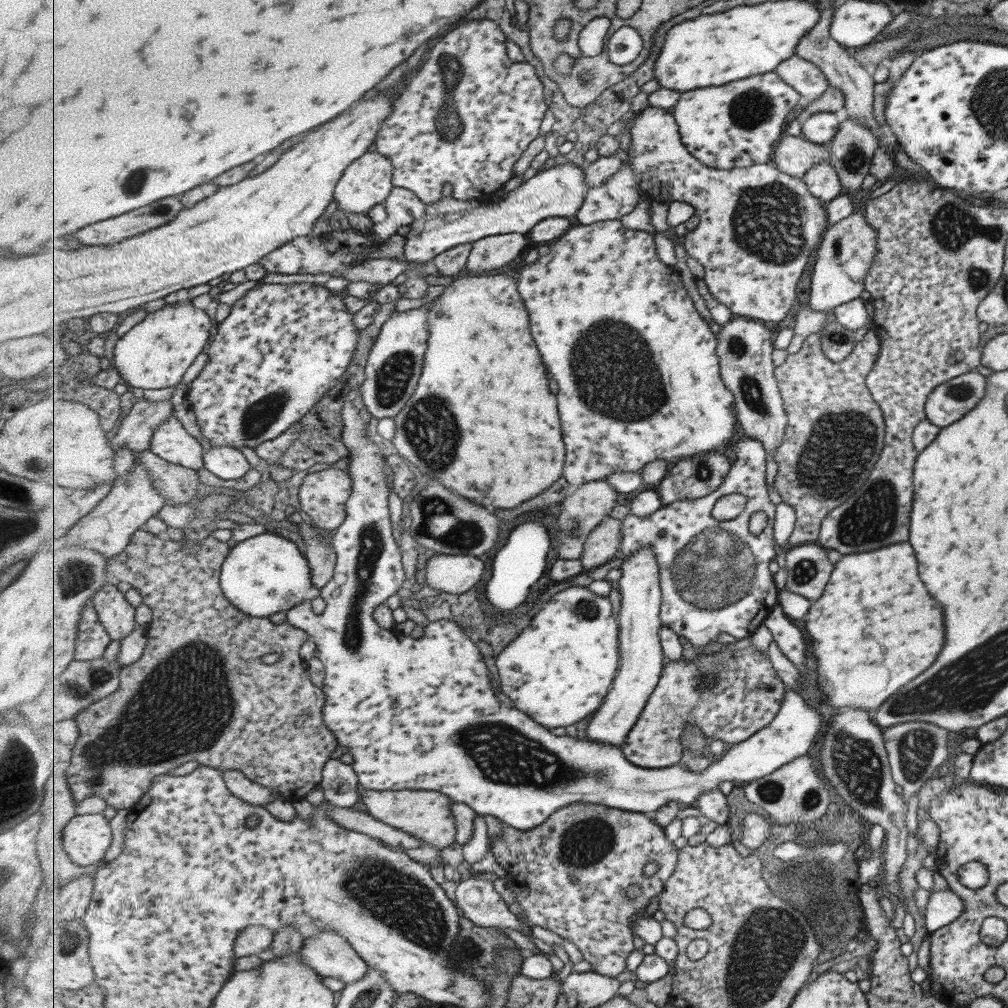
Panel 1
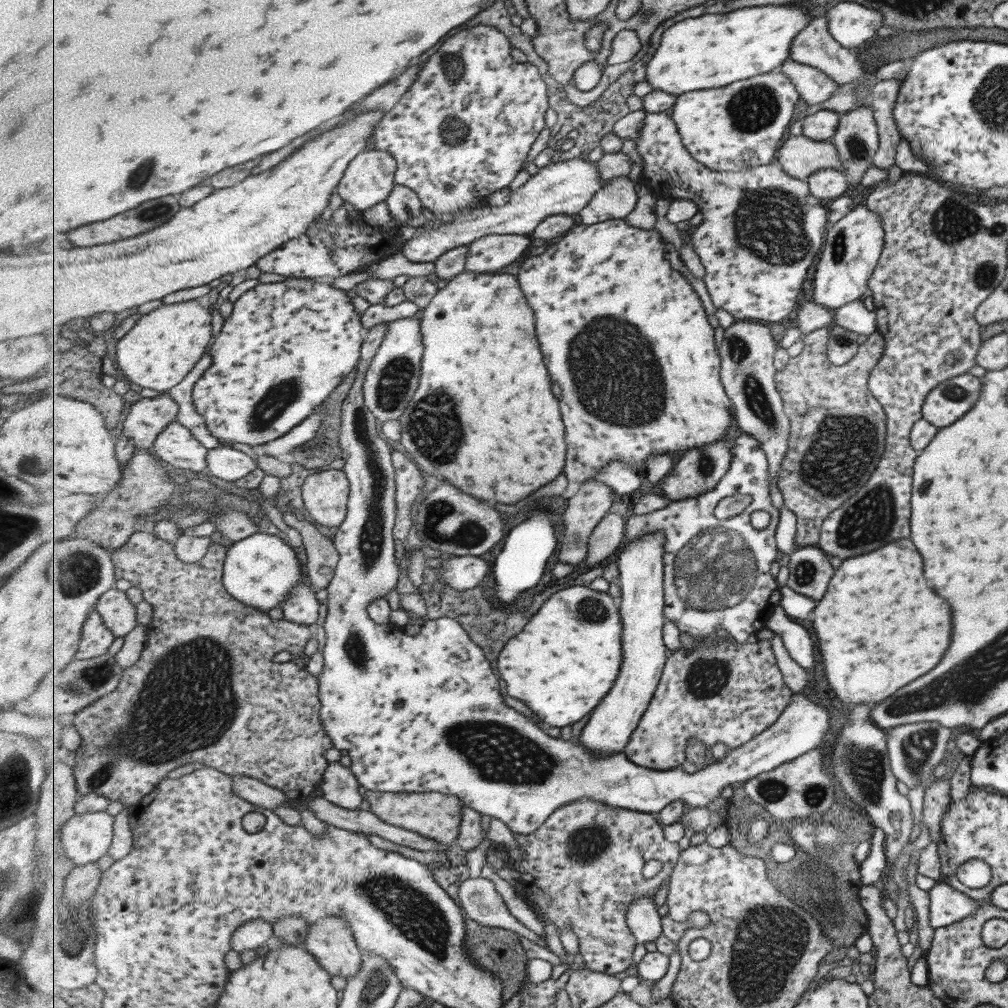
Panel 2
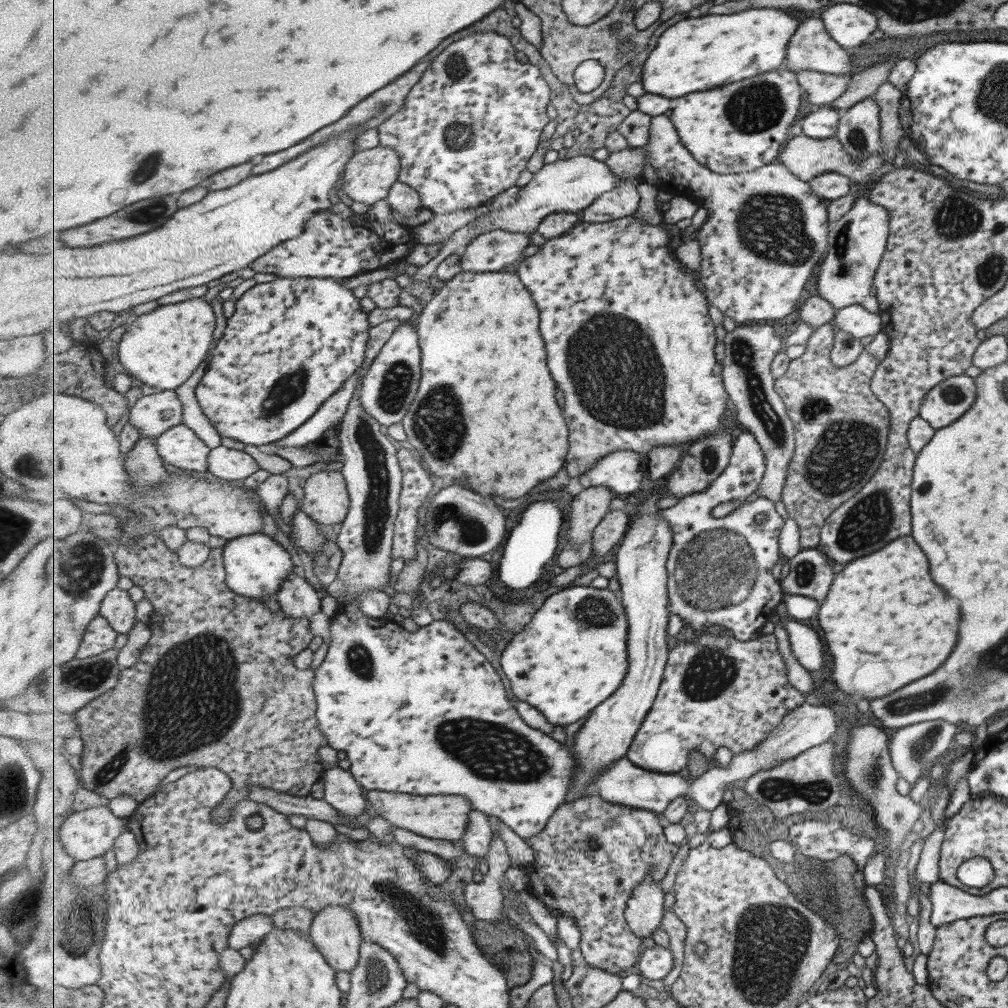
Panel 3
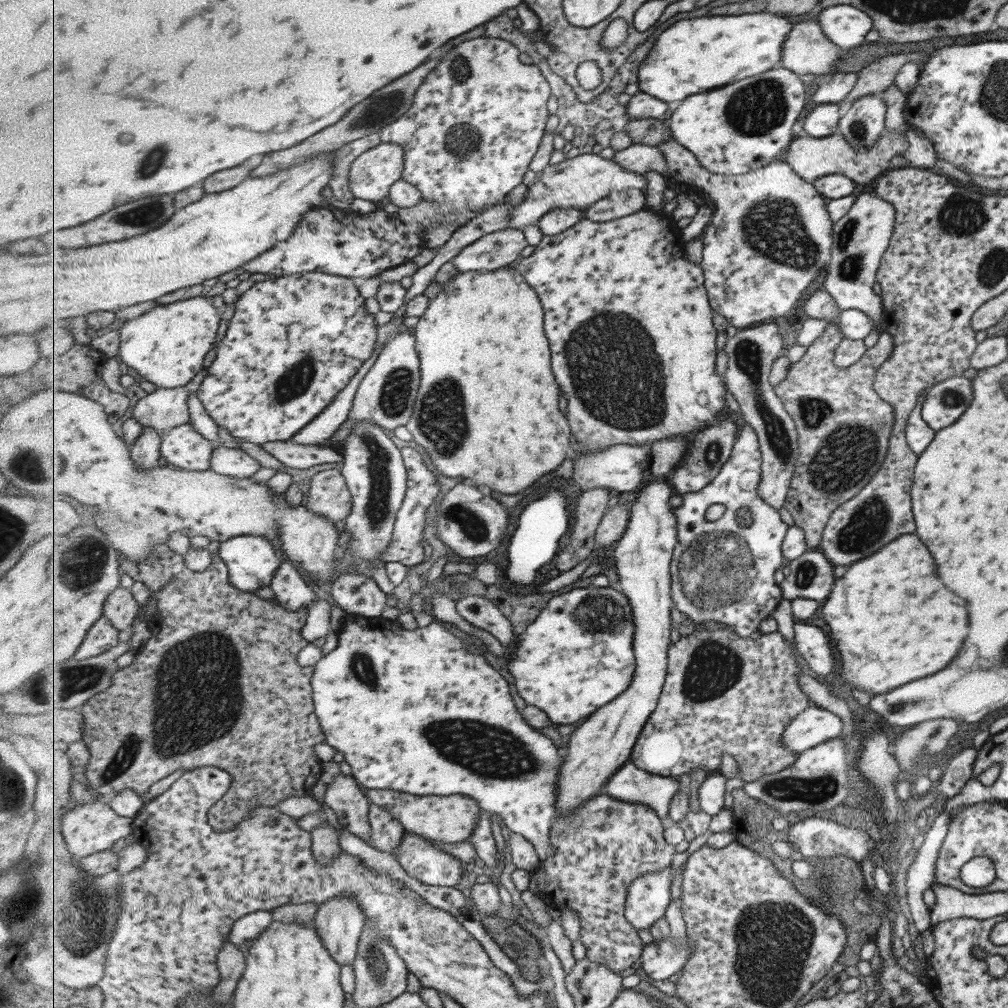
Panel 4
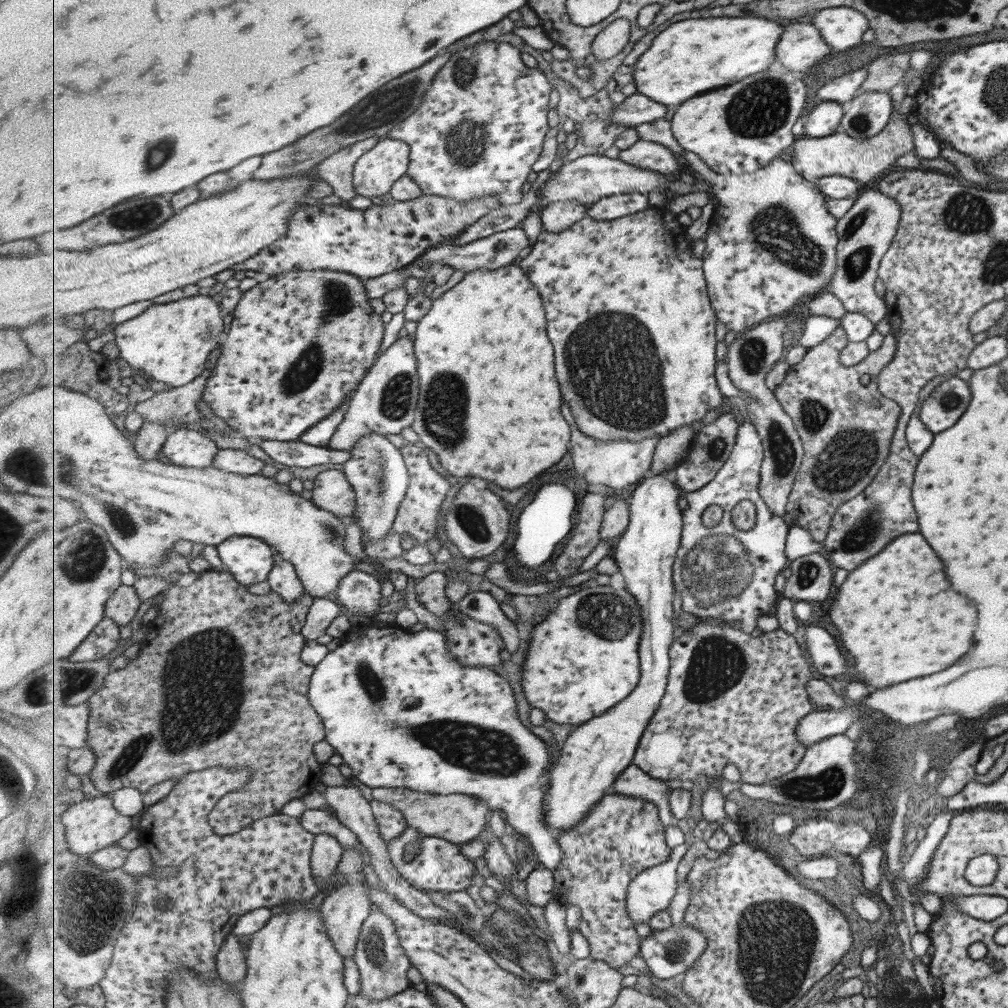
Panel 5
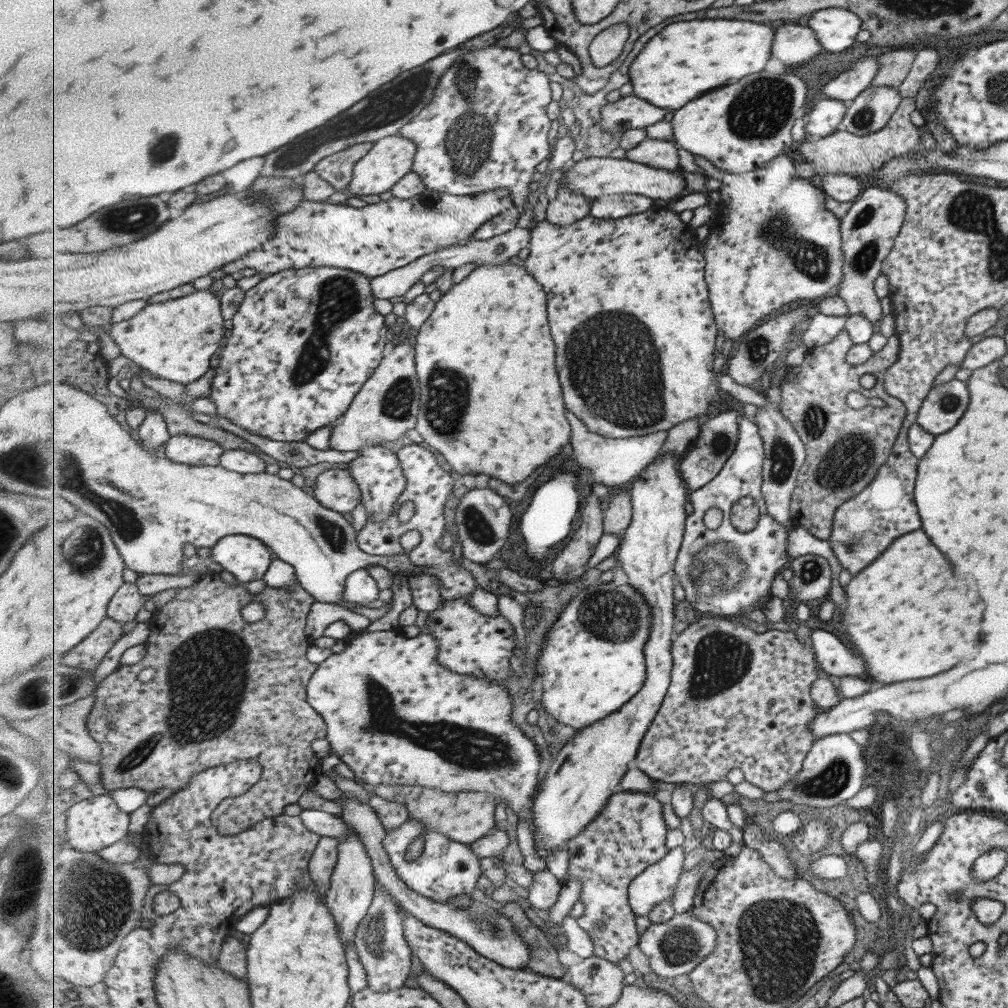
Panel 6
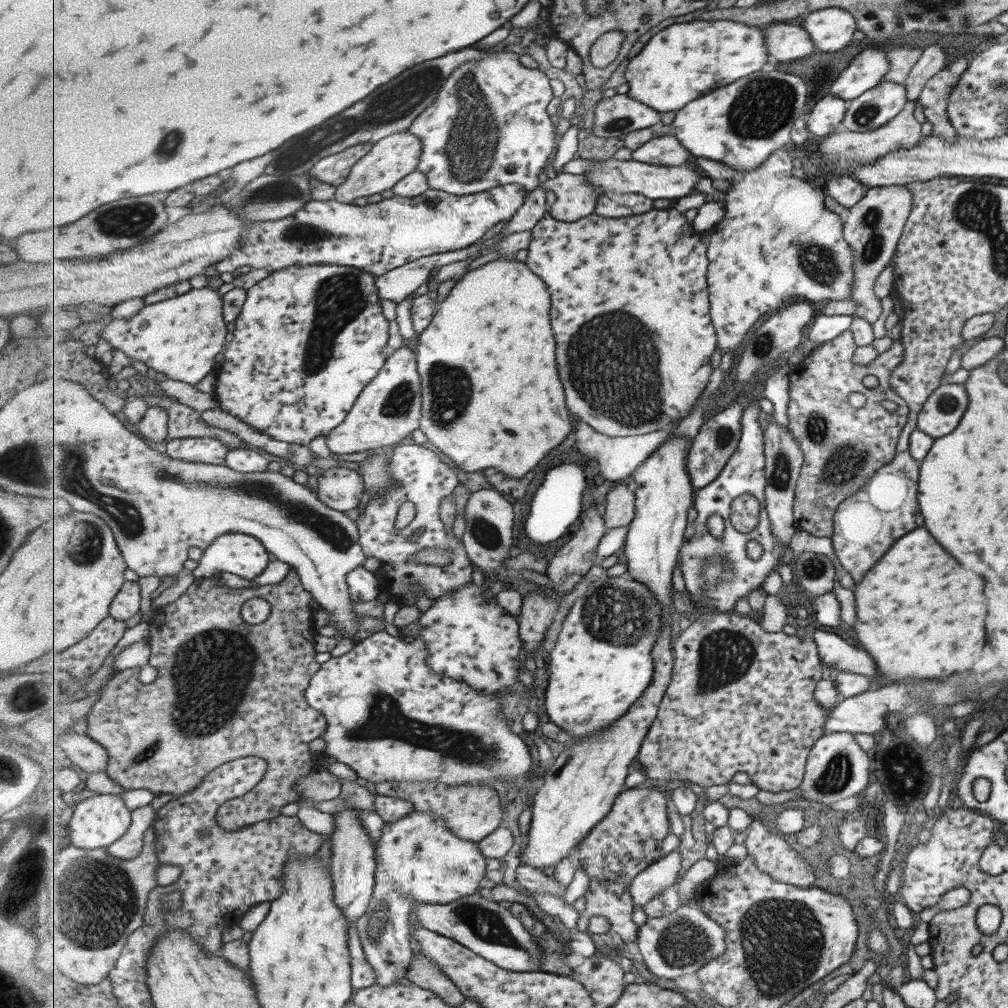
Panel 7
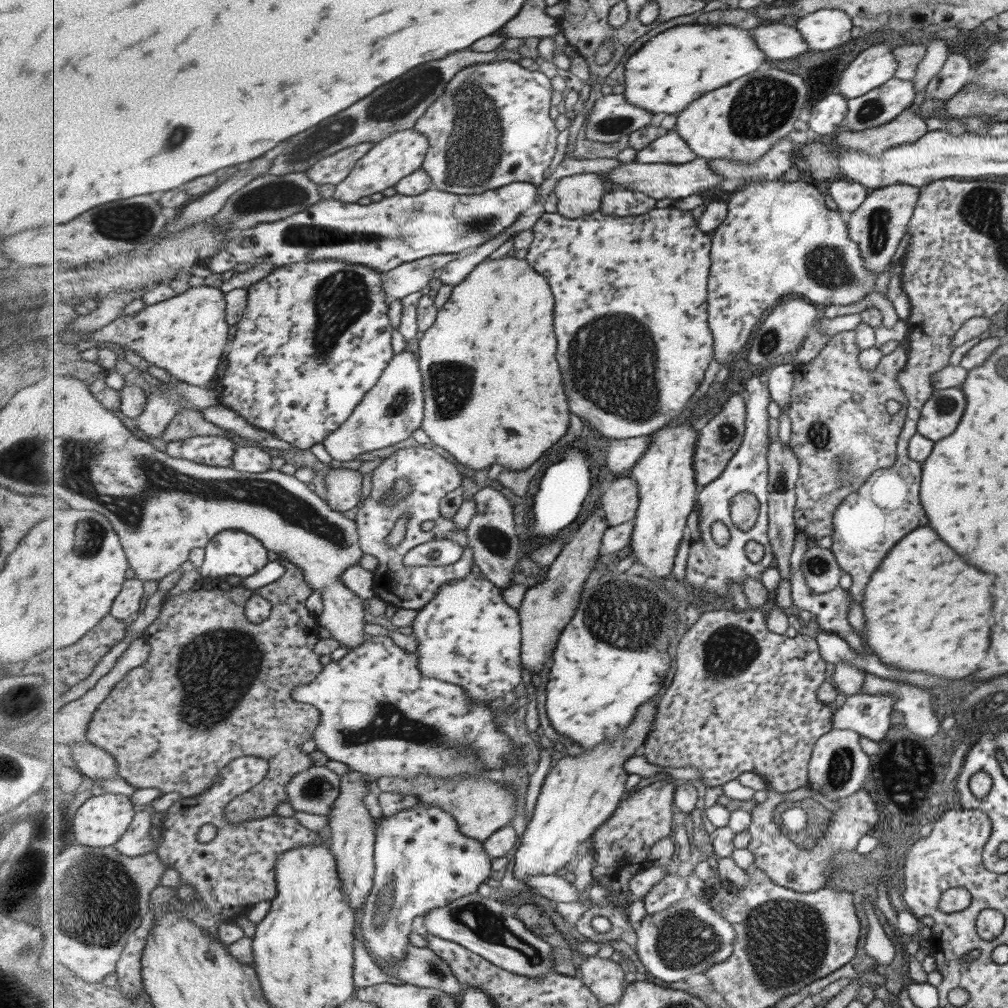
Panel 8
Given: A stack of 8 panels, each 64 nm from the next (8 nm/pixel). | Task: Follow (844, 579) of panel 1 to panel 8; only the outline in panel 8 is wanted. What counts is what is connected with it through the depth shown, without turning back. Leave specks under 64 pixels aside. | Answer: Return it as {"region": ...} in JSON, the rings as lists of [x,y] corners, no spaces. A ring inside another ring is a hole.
{"region":[[[920,526],[905,534],[883,558],[879,570],[875,570],[875,582],[863,596],[865,634],[867,646],[885,665],[897,666],[901,670],[921,670],[947,678],[961,678],[977,670],[979,662],[987,656],[989,648],[989,616],[991,616],[991,594],[989,586],[995,576],[975,570],[965,564],[939,536],[929,528]]]}

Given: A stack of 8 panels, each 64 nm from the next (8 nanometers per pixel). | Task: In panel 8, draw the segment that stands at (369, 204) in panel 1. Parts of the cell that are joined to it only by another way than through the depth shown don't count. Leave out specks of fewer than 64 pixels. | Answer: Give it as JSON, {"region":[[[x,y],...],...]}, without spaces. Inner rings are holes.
{"region":[[[415,128],[396,132],[385,140],[376,142],[375,146],[357,162],[357,166],[350,176],[345,178],[342,183],[335,185],[335,194],[333,194],[332,199],[345,203],[356,203],[365,196],[373,196],[377,192],[391,188],[391,186],[395,187],[399,181],[409,174],[423,169],[423,162],[425,162],[429,146],[427,135],[423,135]]]}

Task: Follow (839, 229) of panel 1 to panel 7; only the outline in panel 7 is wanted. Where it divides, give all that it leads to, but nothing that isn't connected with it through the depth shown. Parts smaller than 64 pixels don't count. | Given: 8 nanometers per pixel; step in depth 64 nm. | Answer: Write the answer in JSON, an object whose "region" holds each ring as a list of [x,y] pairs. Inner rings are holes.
{"region":[[[905,185],[867,188],[861,200],[842,216],[843,238],[851,246],[853,267],[852,300],[857,303],[853,316],[872,325],[882,312],[880,300],[872,291],[873,282],[891,260],[903,224],[911,210],[911,191]]]}

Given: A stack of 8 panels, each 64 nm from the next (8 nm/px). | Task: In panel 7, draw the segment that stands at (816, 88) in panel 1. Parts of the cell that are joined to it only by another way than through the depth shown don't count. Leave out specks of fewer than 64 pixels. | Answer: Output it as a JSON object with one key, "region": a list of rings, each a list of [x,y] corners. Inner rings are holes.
{"region":[[[879,47],[863,50],[837,76],[837,80],[831,84],[829,95],[849,102],[851,99],[858,98],[869,88],[877,86],[887,70],[889,70],[889,61],[885,51]]]}

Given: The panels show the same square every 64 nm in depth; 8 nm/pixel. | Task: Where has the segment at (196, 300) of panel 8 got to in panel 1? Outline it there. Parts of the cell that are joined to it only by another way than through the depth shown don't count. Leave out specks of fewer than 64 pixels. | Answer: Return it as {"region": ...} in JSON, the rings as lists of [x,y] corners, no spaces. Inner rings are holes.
{"region":[[[179,303],[149,313],[141,324],[118,339],[113,354],[115,367],[127,385],[142,390],[178,385],[213,340],[213,322],[205,310],[193,304]]]}

